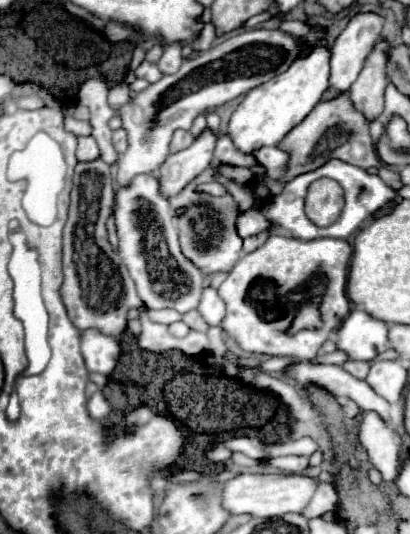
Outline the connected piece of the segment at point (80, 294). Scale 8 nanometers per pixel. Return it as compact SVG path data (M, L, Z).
M102 160L78 164L74 184L76 186L72 188L70 214L64 226L64 282L60 288L60 296L66 306L68 318L78 330L96 328L106 336L118 338L128 326L128 310L140 310L146 306L136 294L126 266L120 262L118 252L108 240L106 220L110 218L114 206L114 180L110 174L110 166Z

